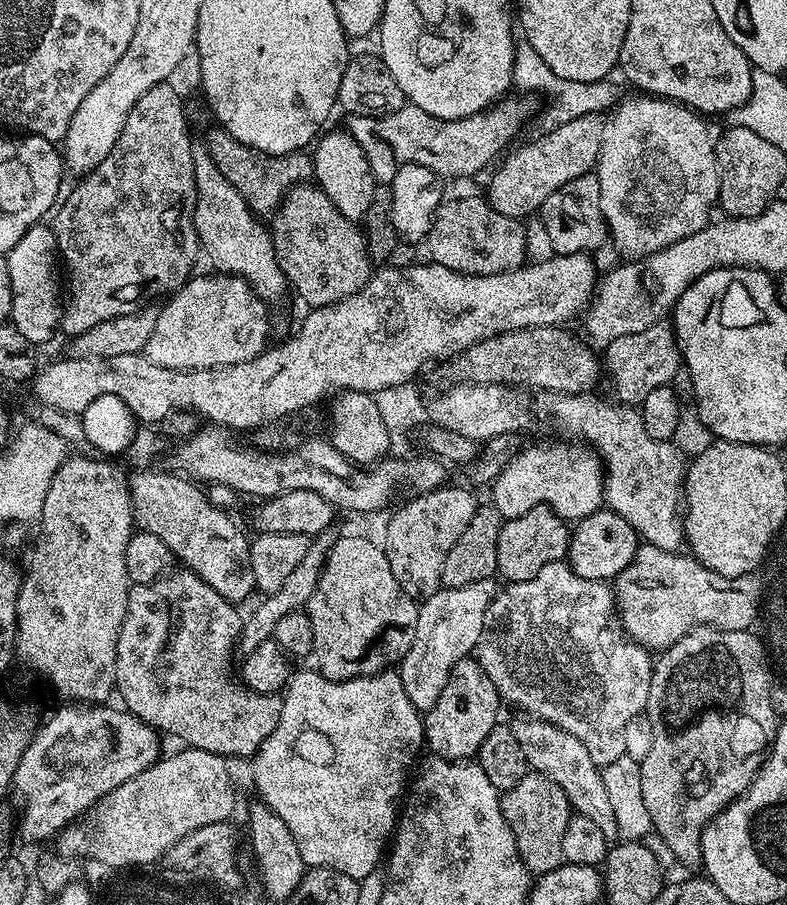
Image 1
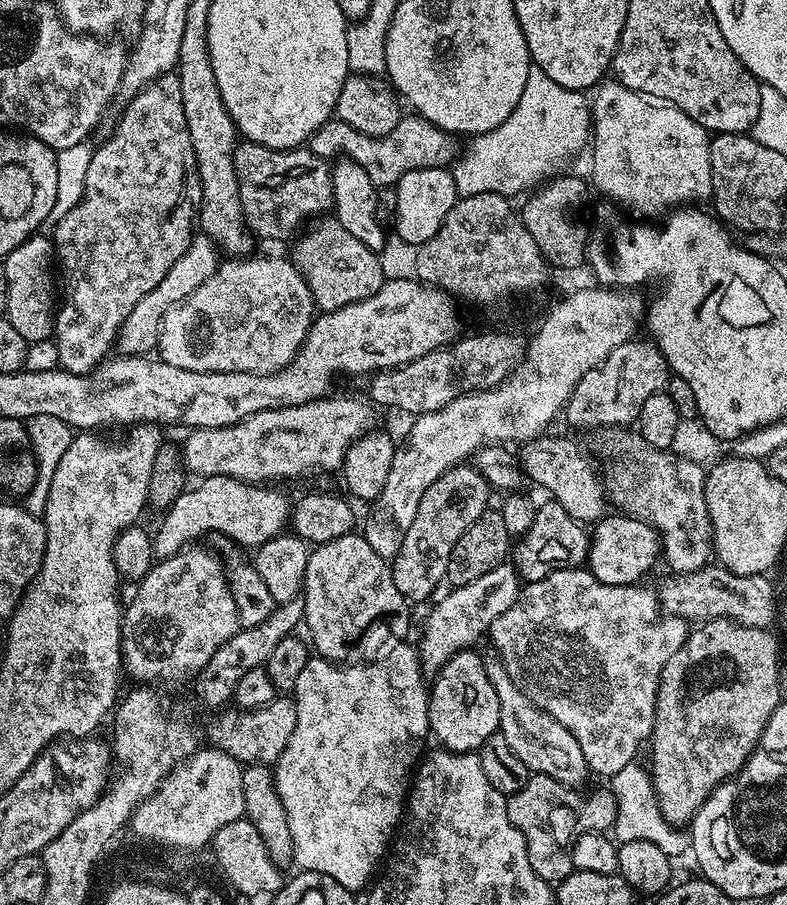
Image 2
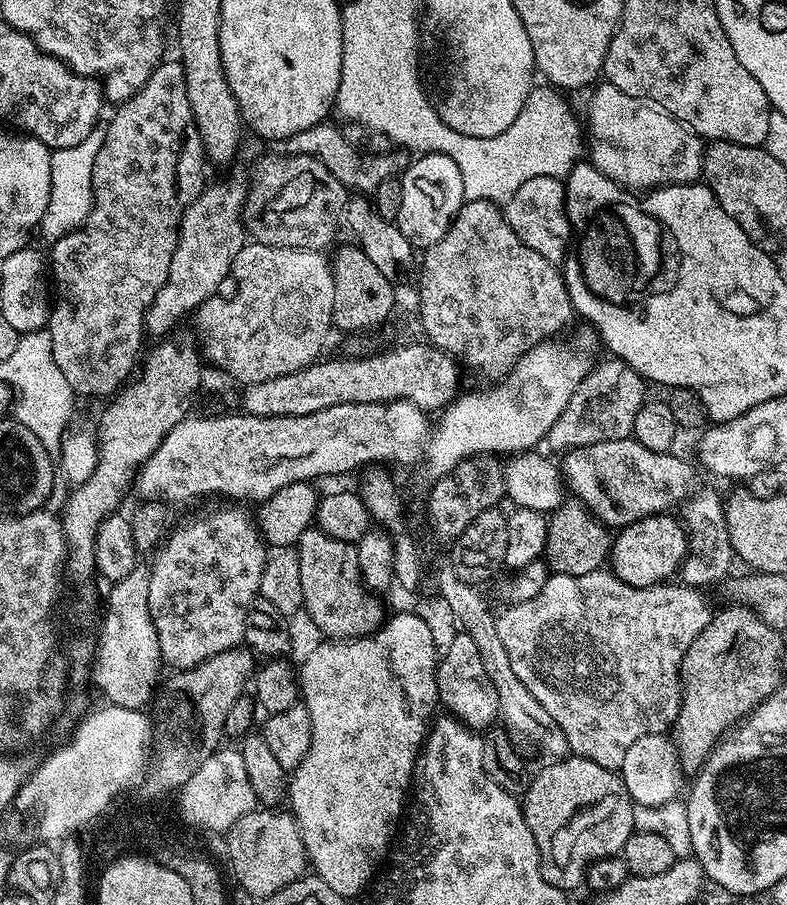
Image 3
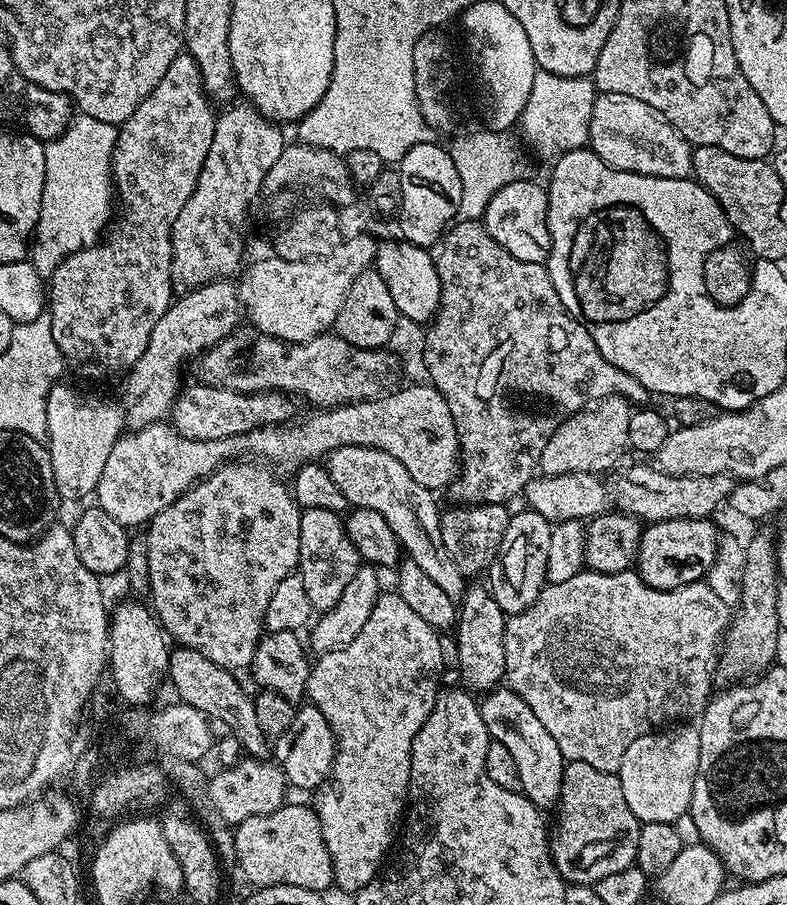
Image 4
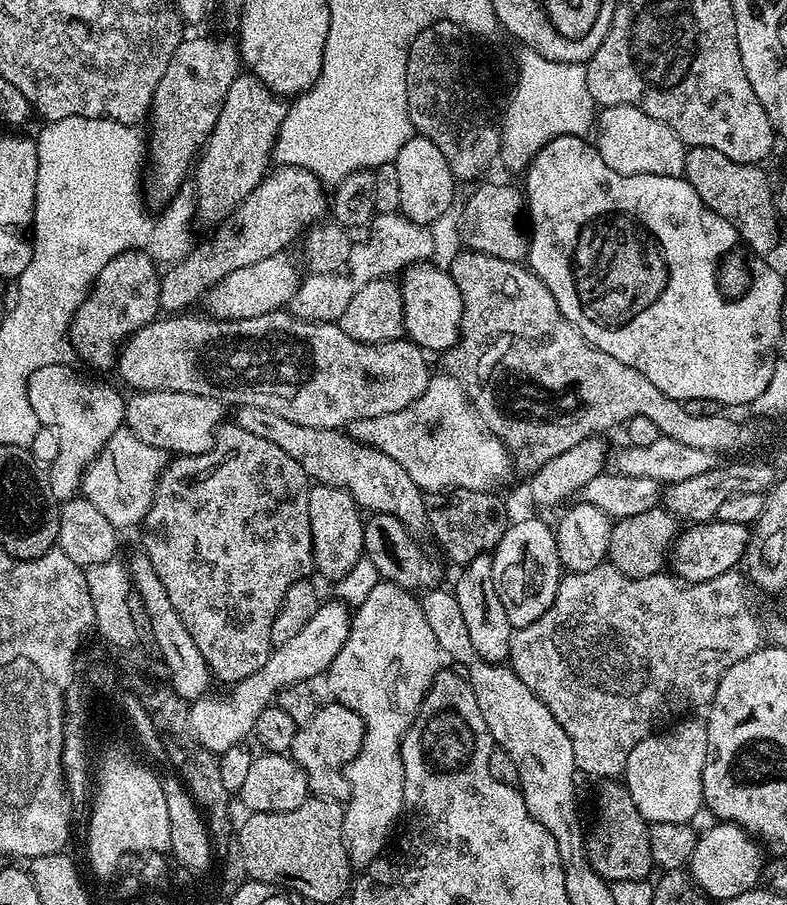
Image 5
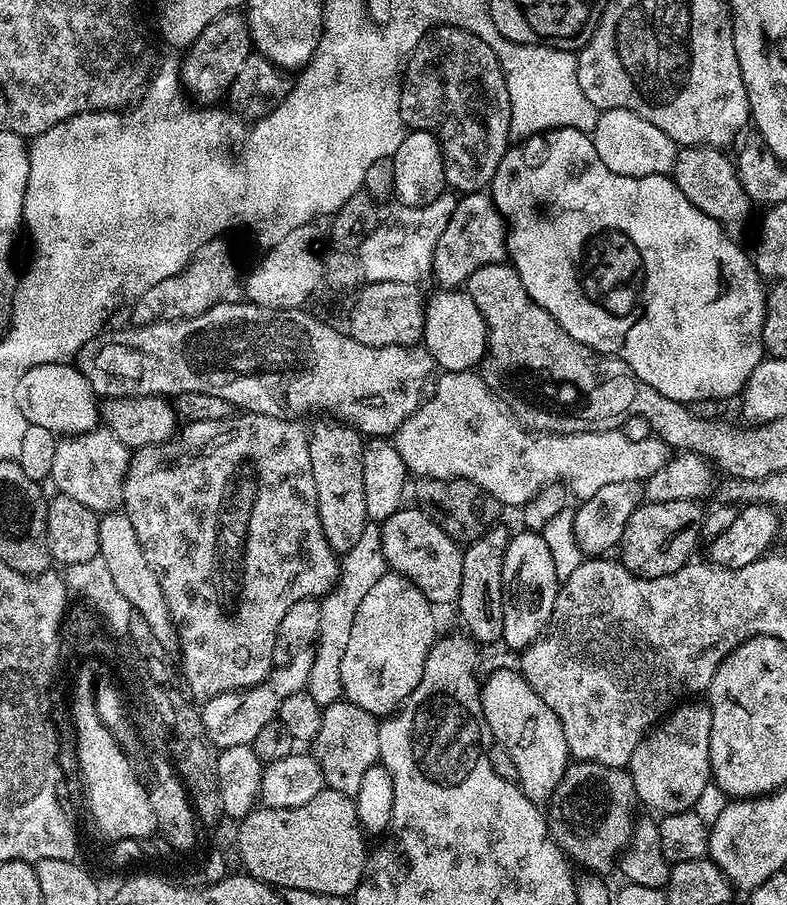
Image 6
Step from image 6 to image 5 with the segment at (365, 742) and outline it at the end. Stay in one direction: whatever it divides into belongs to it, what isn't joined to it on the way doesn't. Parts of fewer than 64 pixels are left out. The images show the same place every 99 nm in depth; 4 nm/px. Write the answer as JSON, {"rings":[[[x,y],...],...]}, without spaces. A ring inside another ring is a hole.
{"rings":[[[335,702],[317,707],[310,722],[299,725],[290,749],[290,755],[308,779],[308,790],[313,797],[322,800],[346,802],[352,793],[348,781],[348,764],[358,754],[364,741],[364,723],[354,710]]]}

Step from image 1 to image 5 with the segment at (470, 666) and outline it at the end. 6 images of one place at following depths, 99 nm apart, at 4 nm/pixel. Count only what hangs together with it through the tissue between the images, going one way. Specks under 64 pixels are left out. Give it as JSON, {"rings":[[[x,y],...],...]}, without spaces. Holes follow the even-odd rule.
{"rings":[[[491,555],[479,556],[459,569],[460,577],[456,580],[454,593],[462,608],[463,621],[470,634],[471,645],[485,664],[503,665],[509,659],[512,650],[512,633],[514,631],[506,610],[502,610],[502,598],[494,590]]]}

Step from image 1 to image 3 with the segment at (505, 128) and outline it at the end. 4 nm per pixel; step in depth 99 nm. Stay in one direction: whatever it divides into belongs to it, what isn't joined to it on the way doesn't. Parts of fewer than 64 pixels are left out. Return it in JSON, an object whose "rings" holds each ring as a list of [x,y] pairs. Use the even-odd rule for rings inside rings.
{"rings":[[[328,122],[310,126],[310,130],[302,130],[283,141],[282,148],[290,156],[315,156],[323,162],[326,170],[338,178],[338,182],[356,194],[371,194],[375,192],[378,182],[391,180],[397,175],[396,160],[392,154],[373,154],[358,150],[344,137],[343,131]]]}

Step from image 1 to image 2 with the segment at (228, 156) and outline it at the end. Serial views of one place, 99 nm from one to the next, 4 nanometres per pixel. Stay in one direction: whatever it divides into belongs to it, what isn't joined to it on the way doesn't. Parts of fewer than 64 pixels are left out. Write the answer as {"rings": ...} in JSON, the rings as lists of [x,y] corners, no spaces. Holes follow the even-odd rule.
{"rings":[[[251,142],[237,143],[234,174],[238,174],[238,194],[242,198],[244,219],[259,239],[260,236],[264,240],[295,237],[305,221],[319,217],[332,208],[332,170],[329,161],[306,146],[267,148]]]}

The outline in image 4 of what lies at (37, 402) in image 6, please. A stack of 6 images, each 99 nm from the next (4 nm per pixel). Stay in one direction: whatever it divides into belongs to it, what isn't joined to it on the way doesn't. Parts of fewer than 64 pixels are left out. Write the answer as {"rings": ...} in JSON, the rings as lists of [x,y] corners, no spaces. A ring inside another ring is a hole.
{"rings":[[[64,383],[52,385],[46,408],[46,447],[51,454],[56,492],[63,501],[78,500],[95,493],[98,478],[102,476],[103,467],[110,458],[114,442],[125,427],[119,405],[114,406],[102,398],[82,394]]]}

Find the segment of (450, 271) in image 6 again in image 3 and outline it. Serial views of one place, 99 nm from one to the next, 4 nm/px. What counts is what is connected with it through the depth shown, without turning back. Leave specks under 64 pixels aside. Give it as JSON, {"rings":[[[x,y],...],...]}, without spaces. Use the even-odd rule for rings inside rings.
{"rings":[[[559,176],[530,178],[503,205],[504,217],[510,230],[514,230],[514,234],[518,234],[518,238],[522,238],[530,250],[542,254],[546,262],[557,266],[563,265],[574,240],[572,228],[568,225],[568,212],[564,209],[565,191],[565,181]]]}

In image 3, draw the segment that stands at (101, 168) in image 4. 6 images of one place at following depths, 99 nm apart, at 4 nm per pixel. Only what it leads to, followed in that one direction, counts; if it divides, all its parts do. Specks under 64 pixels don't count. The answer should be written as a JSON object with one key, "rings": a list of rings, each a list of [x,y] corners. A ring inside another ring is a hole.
{"rings":[[[98,126],[78,142],[78,146],[57,148],[52,152],[50,166],[50,202],[48,210],[41,218],[38,232],[48,242],[62,238],[68,232],[80,227],[92,209],[92,175],[94,174],[94,158],[98,158],[98,150],[102,150],[104,128]]]}

